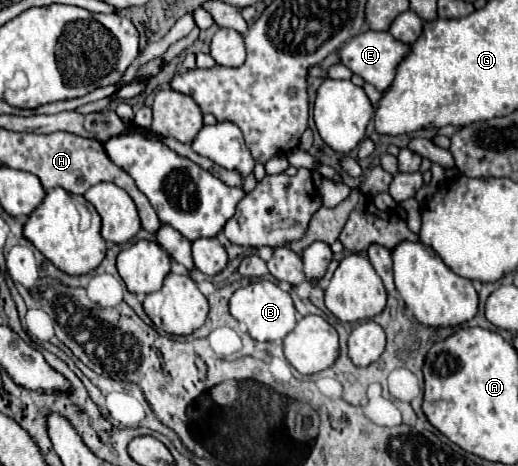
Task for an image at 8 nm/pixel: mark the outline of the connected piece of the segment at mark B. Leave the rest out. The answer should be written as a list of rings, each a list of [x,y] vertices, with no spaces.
[[[253,280],[247,286],[241,286],[239,290],[235,290],[229,300],[229,312],[237,322],[241,322],[247,328],[249,336],[255,338],[257,342],[283,340],[297,322],[295,306],[289,292],[283,292],[277,284],[267,280]]]

